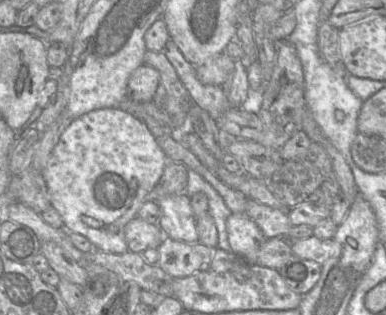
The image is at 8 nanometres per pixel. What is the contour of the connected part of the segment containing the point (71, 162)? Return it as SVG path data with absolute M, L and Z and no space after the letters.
M100 108L70 122L41 173L48 188L51 205L60 213L64 228L68 232L83 235L97 250L122 254L128 251L125 225L137 216L161 178L167 162L168 158L143 121L119 108Z

